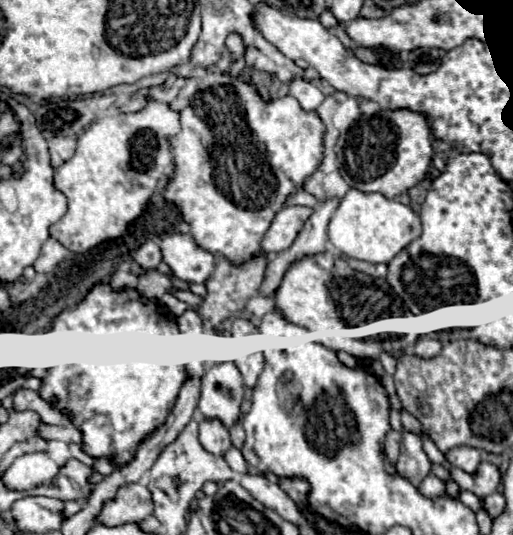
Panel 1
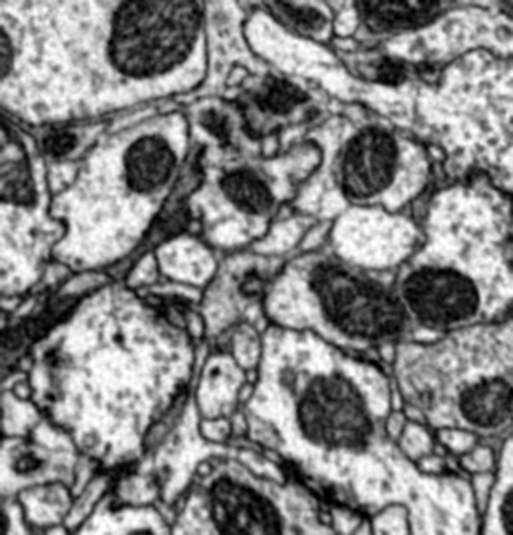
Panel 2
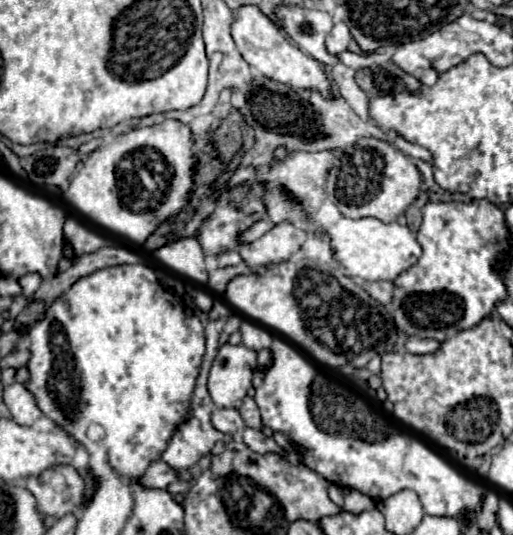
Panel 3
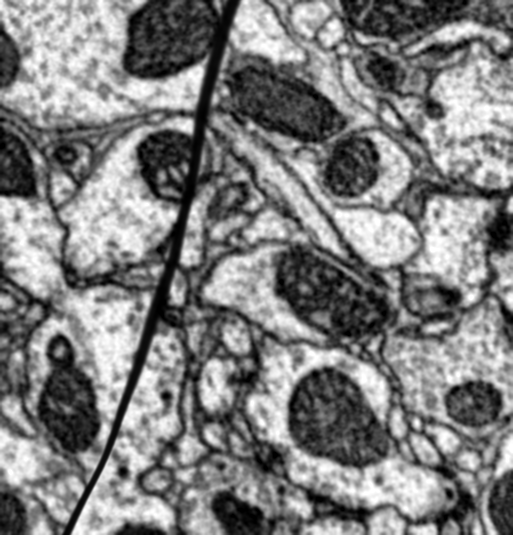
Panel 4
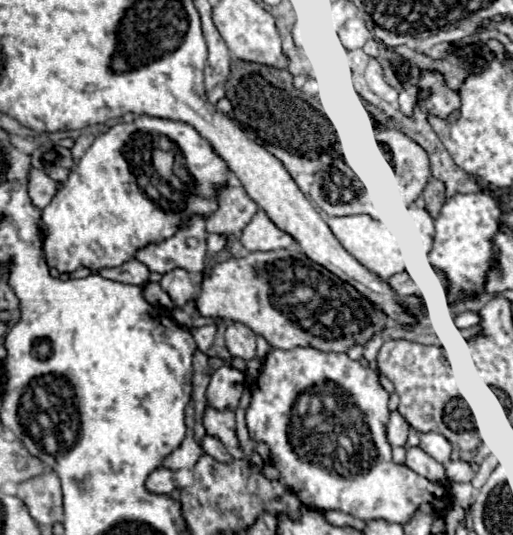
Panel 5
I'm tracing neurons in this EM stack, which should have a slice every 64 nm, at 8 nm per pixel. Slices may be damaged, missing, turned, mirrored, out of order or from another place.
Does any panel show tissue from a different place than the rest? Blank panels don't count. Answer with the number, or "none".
none

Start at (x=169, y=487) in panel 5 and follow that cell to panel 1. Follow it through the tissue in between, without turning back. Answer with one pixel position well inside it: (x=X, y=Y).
(x=134, y=503)

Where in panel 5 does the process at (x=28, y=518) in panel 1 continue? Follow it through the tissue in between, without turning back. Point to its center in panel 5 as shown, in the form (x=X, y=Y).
(x=42, y=495)

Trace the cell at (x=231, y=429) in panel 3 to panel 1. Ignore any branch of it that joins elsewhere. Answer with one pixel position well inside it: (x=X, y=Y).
(x=214, y=437)

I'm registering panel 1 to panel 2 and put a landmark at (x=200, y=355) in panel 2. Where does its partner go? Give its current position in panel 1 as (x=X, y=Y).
(x=202, y=368)

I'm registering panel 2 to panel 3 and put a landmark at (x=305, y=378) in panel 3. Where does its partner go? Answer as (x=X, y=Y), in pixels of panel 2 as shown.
(x=294, y=395)

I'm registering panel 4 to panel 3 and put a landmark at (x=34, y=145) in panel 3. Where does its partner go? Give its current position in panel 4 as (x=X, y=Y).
(x=54, y=131)

